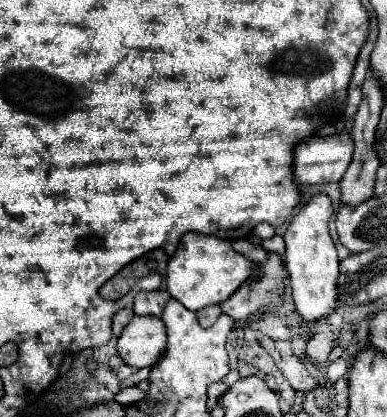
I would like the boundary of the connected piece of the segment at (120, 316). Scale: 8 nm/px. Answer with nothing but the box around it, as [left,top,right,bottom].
[112,308,134,336]

